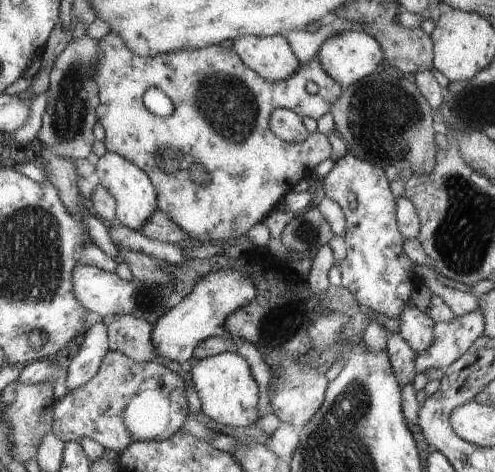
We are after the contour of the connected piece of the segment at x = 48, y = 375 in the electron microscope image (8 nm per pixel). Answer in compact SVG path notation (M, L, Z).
M42 359L27 363L20 368L18 382L25 385L35 385L44 381L52 381L55 384L55 403L65 398L67 395L65 373L67 369L60 368L51 359Z

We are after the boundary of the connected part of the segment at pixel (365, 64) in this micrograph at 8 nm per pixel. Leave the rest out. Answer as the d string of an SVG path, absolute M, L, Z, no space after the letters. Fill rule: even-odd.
M342 31L328 38L318 50L320 62L324 65L328 74L345 88L363 80L373 74L383 60L386 60L384 49L376 37L370 36L365 31Z

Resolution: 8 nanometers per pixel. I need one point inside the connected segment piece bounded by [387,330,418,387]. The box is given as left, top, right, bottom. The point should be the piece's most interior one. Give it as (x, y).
(402, 355)

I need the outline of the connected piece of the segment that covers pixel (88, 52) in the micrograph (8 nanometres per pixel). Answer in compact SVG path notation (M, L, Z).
M83 35L73 43L59 57L50 73L50 90L48 91L48 110L44 117L44 124L38 139L41 148L52 149L61 157L81 160L93 153L95 134L93 128L97 126L97 112L100 107L100 86L96 82L98 61L100 60L101 41Z

